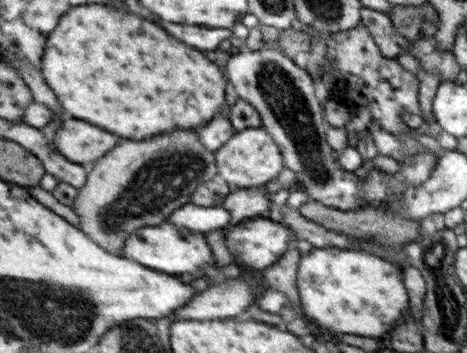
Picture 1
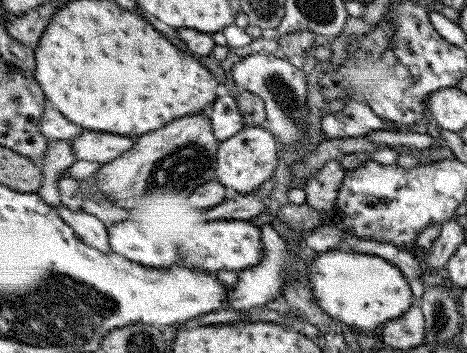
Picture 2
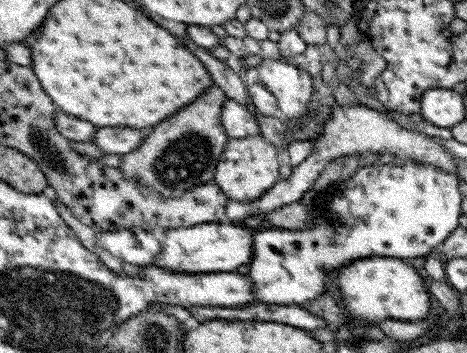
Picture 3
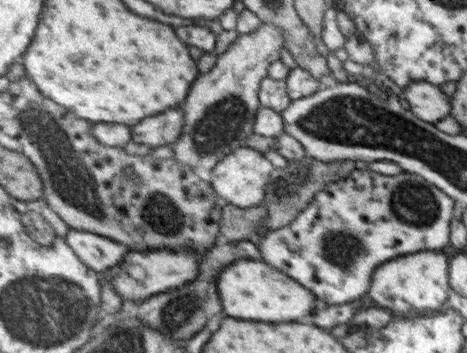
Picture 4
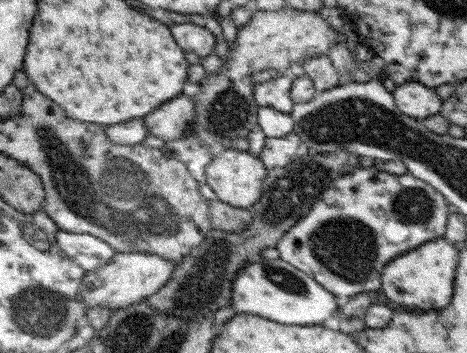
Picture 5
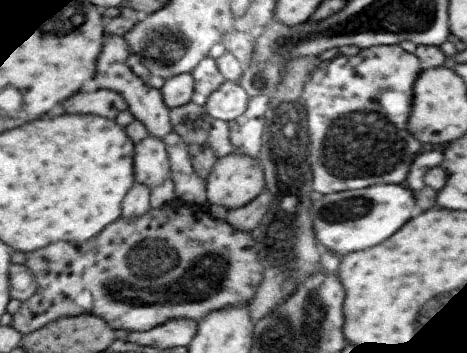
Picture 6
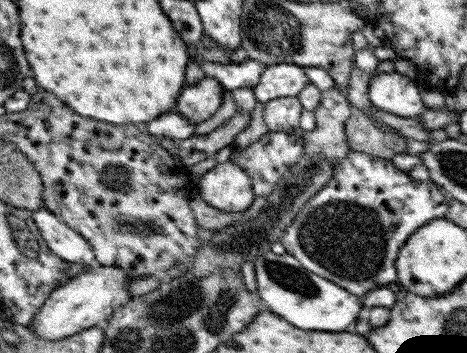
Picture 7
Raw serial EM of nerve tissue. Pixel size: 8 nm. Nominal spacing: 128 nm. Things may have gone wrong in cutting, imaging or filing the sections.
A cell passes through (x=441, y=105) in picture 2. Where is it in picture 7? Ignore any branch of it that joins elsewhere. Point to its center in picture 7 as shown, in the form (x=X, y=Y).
(x=393, y=94)

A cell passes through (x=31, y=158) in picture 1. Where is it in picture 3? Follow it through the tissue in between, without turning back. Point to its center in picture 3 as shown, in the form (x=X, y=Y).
(x=19, y=171)

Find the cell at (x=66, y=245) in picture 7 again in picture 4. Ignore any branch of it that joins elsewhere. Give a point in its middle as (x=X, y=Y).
(x=101, y=253)

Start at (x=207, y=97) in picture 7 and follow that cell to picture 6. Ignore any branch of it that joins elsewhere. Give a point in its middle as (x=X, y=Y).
(x=154, y=163)

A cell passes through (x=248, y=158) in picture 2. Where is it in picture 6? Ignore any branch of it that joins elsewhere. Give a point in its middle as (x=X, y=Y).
(x=236, y=180)

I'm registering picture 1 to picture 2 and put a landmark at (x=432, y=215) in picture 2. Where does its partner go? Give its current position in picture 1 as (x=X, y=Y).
(x=430, y=220)

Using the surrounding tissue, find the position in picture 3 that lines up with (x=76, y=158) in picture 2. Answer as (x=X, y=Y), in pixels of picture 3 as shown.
(x=76, y=152)

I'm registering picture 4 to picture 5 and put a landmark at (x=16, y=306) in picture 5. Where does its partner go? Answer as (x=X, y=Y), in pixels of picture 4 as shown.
(x=19, y=305)

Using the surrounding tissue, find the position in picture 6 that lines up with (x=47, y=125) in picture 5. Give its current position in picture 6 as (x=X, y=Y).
(x=63, y=267)

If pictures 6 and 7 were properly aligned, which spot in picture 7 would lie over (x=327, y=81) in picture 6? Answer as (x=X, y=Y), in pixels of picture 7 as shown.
(x=368, y=174)

